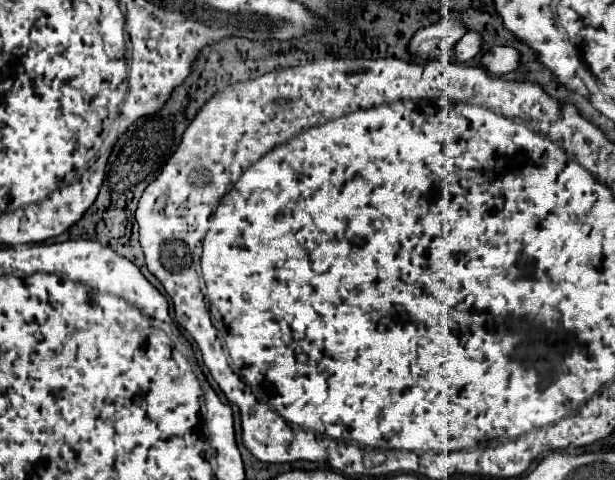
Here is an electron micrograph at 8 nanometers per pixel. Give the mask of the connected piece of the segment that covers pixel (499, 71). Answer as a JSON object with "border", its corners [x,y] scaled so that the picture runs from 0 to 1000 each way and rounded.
{"border":[[[802,96],[782,121],[782,138],[789,138],[802,158],[818,158],[834,150],[841,142],[841,129],[844,129],[844,108],[828,96]]]}

